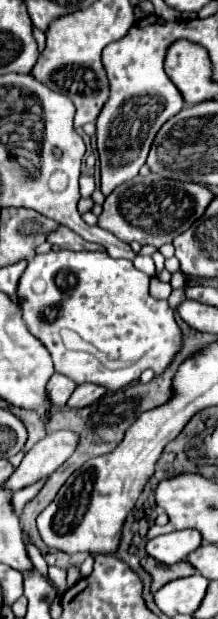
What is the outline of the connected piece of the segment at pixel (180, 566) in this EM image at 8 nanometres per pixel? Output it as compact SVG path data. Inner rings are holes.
M142 557L140 559L140 565L150 573L152 577L152 593L156 593L162 585L166 585L168 581L174 581L174 579L180 579L180 577L188 577L188 575L194 575L192 571L192 565L188 565L186 561L182 563L174 563L174 565L164 565L152 557Z

